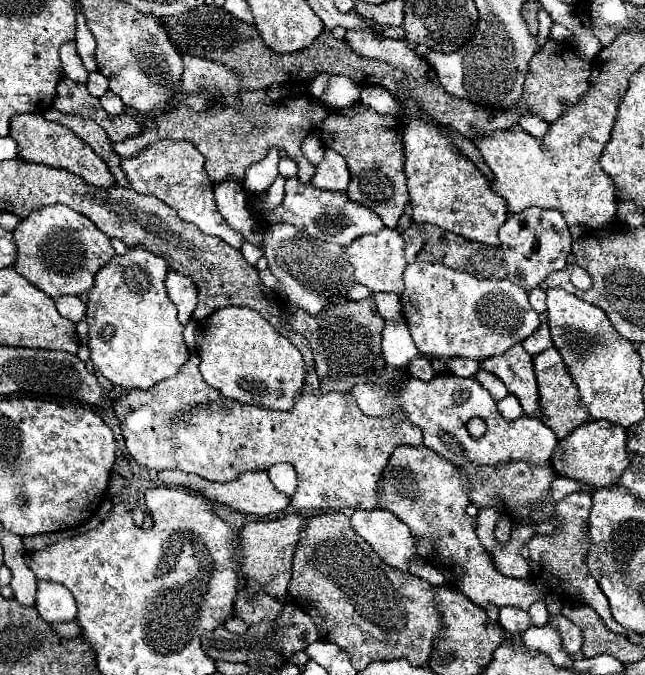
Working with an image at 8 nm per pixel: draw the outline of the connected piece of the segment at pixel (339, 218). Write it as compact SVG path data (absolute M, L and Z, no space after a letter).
M296 177L286 179L286 193L284 193L284 203L278 205L272 213L264 213L262 209L262 197L252 197L248 201L248 209L250 213L256 217L258 225L272 225L272 223L292 223L296 225L300 231L306 231L310 237L316 239L324 239L324 241L332 241L338 245L350 245L354 239L362 237L362 235L374 235L380 229L384 229L384 223L380 221L380 217L364 207L358 205L356 201L348 199L348 195L344 191L320 191L312 185L302 185Z

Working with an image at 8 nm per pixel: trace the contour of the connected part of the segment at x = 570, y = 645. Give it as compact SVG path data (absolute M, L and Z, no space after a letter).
M558 617L558 619L554 619L554 627L560 629L562 643L564 643L564 647L570 653L580 651L580 647L582 647L582 633L580 633L580 629L572 621L568 621L566 617Z

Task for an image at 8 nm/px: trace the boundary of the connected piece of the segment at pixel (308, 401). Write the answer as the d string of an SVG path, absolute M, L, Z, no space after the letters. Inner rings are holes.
M190 353L180 371L154 387L140 391L130 389L112 401L114 415L120 421L120 433L126 441L126 449L132 459L148 469L180 469L184 473L196 473L208 481L228 483L244 471L266 471L276 463L290 463L298 473L298 487L292 497L292 509L376 509L378 479L388 463L390 453L398 445L422 445L422 431L400 409L390 417L366 417L352 393L300 393L294 399L290 411L272 411L264 407L244 405L224 397L218 389L212 389L198 371L200 359Z

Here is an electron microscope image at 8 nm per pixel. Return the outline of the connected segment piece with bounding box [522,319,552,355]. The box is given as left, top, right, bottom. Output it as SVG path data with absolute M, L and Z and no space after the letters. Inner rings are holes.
M546 319L542 321L542 325L522 343L524 349L530 353L530 355L538 355L542 351L546 351L548 347L552 347L552 337L550 337L550 327L546 323Z

